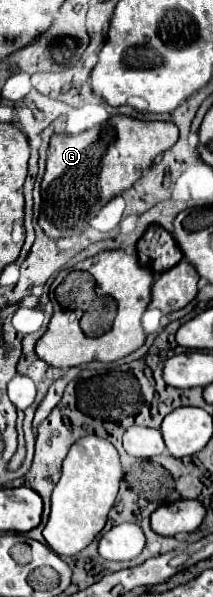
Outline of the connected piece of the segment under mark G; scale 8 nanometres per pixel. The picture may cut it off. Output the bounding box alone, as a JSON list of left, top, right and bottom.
[38,116,178,238]

